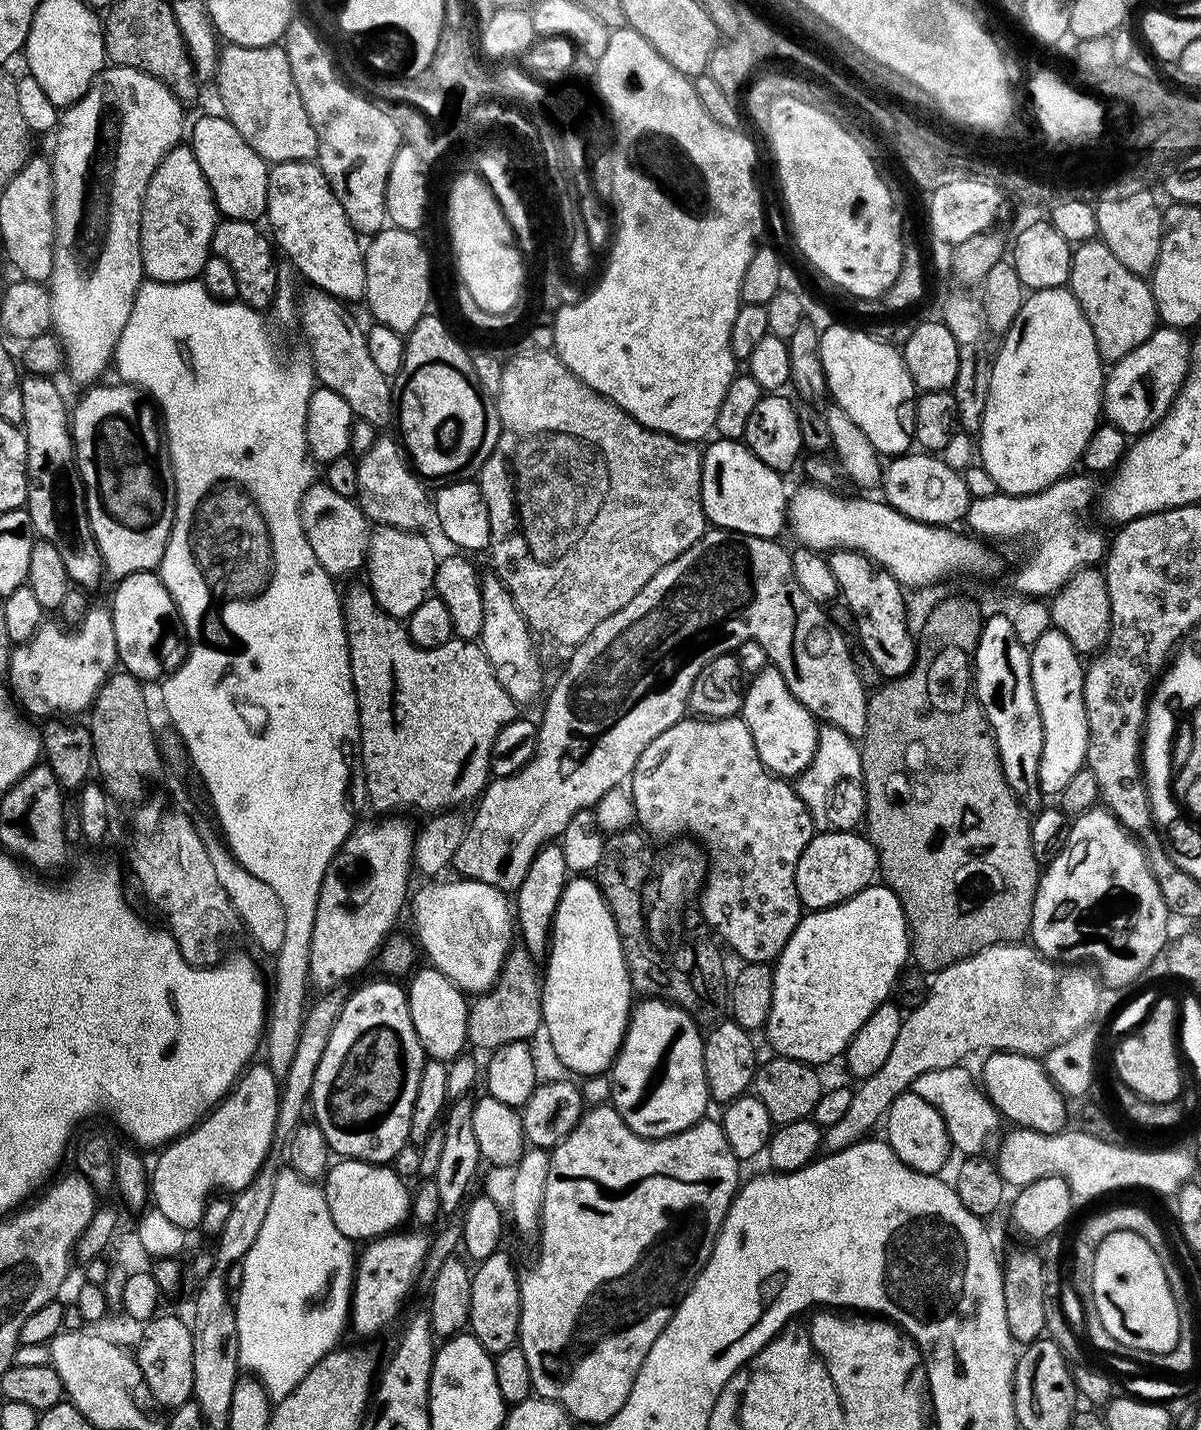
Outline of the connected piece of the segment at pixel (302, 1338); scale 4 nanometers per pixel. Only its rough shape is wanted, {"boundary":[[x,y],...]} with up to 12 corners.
{"boundary":[[274,1182],[238,1354],[279,1402],[341,1343],[358,1252],[319,1183]]}

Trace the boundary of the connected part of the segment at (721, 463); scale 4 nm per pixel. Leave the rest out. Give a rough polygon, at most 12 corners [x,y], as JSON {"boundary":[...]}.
{"boundary":[[738,440],[703,449],[709,525],[779,537],[785,477]]}

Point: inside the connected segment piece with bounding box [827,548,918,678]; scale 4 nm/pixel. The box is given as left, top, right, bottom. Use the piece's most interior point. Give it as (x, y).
(876, 599)

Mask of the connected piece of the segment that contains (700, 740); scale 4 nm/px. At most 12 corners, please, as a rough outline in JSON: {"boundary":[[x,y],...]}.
{"boundary":[[744,719],[679,720],[630,777],[710,865],[703,923],[772,964],[814,821]]}

